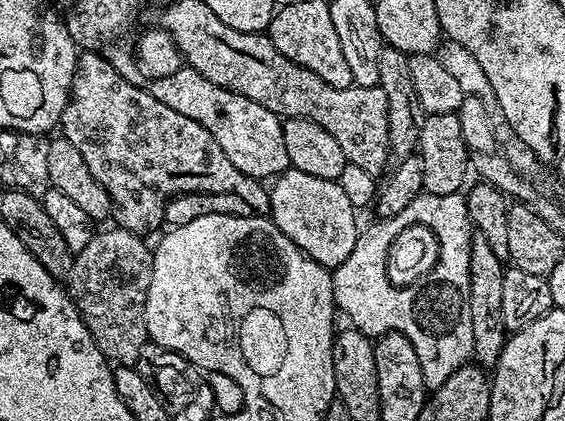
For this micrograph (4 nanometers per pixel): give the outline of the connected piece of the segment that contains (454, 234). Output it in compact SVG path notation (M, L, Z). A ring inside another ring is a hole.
M422 192L421 196L413 200L403 211L399 211L399 215L394 217L386 217L384 220L374 220L374 225L369 225L360 230L360 237L355 243L355 249L351 251L351 255L347 256L342 265L332 270L333 274L333 303L338 310L341 309L350 317L352 328L355 328L364 333L370 339L382 337L385 333L401 333L411 343L411 347L415 347L415 355L419 355L419 367L423 371L423 379L426 386L430 390L438 389L443 383L447 383L447 379L455 372L460 365L466 364L470 360L473 352L473 336L471 335L471 303L469 302L469 268L471 267L471 239L475 232L474 226L471 224L468 215L468 203L466 198L461 193L452 193L451 195L431 195L430 193ZM412 225L425 225L434 233L435 239L438 240L438 259L433 269L422 275L418 281L415 281L407 286L395 286L389 281L389 248L392 247L393 240L407 227Z

